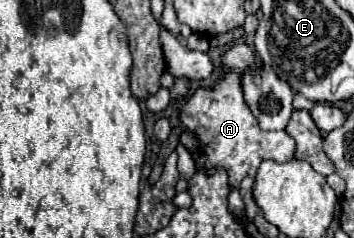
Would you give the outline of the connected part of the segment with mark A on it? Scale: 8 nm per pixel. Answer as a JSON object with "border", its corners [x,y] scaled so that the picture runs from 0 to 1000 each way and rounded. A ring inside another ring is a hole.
{"border":[[[692,181],[664,189],[630,231],[636,324],[602,374],[556,374],[511,450],[517,525],[556,567],[568,634],[585,651],[585,702],[636,702],[653,786],[669,786],[686,744],[720,744],[732,685],[749,668],[805,685],[828,668],[833,592],[805,550],[743,550],[686,424],[675,315],[732,265],[715,206]]]}

